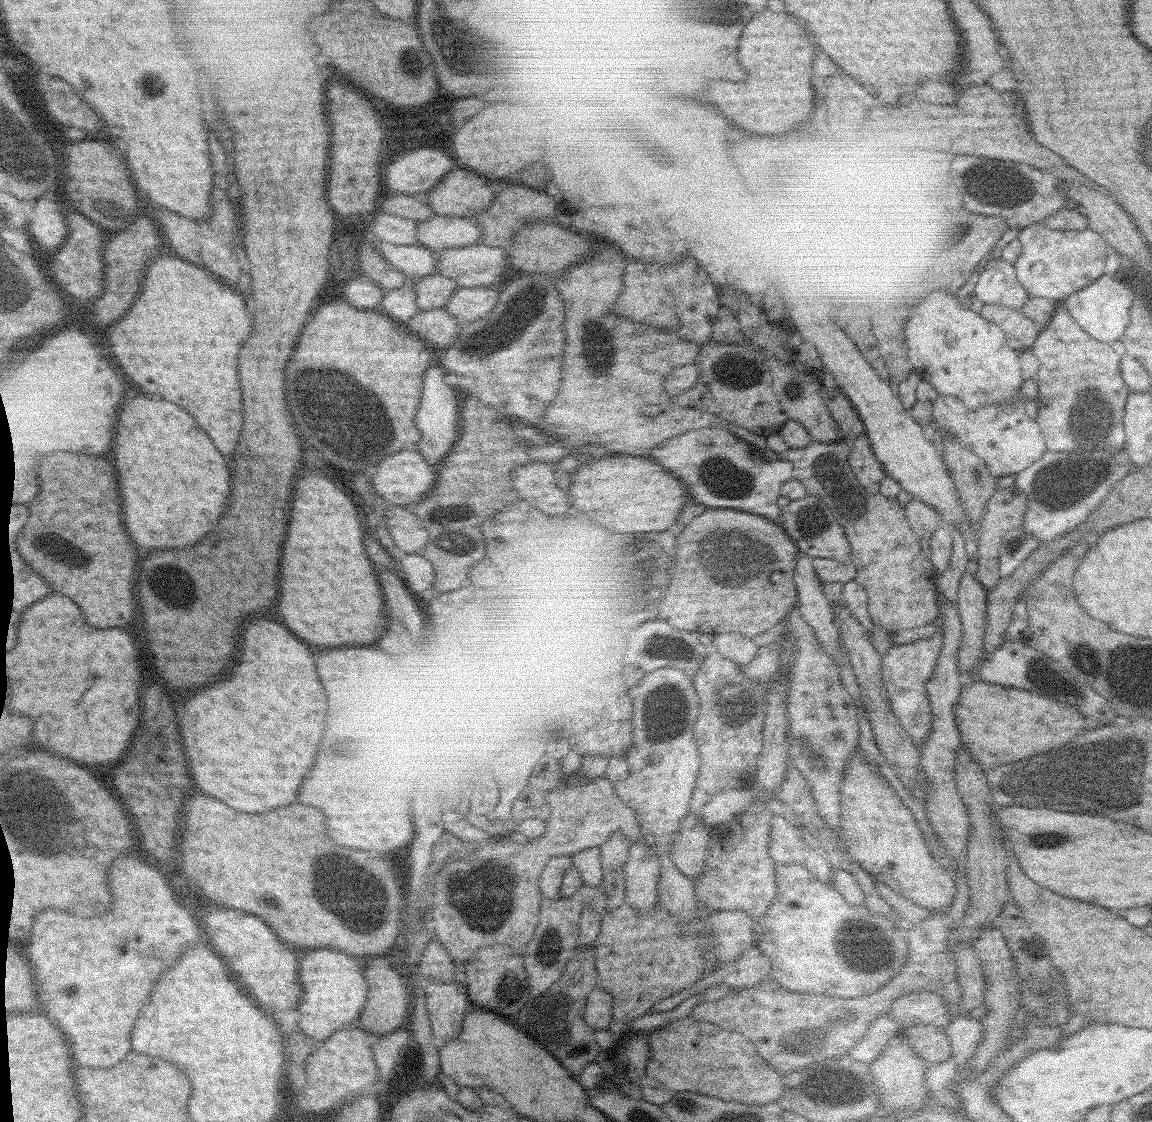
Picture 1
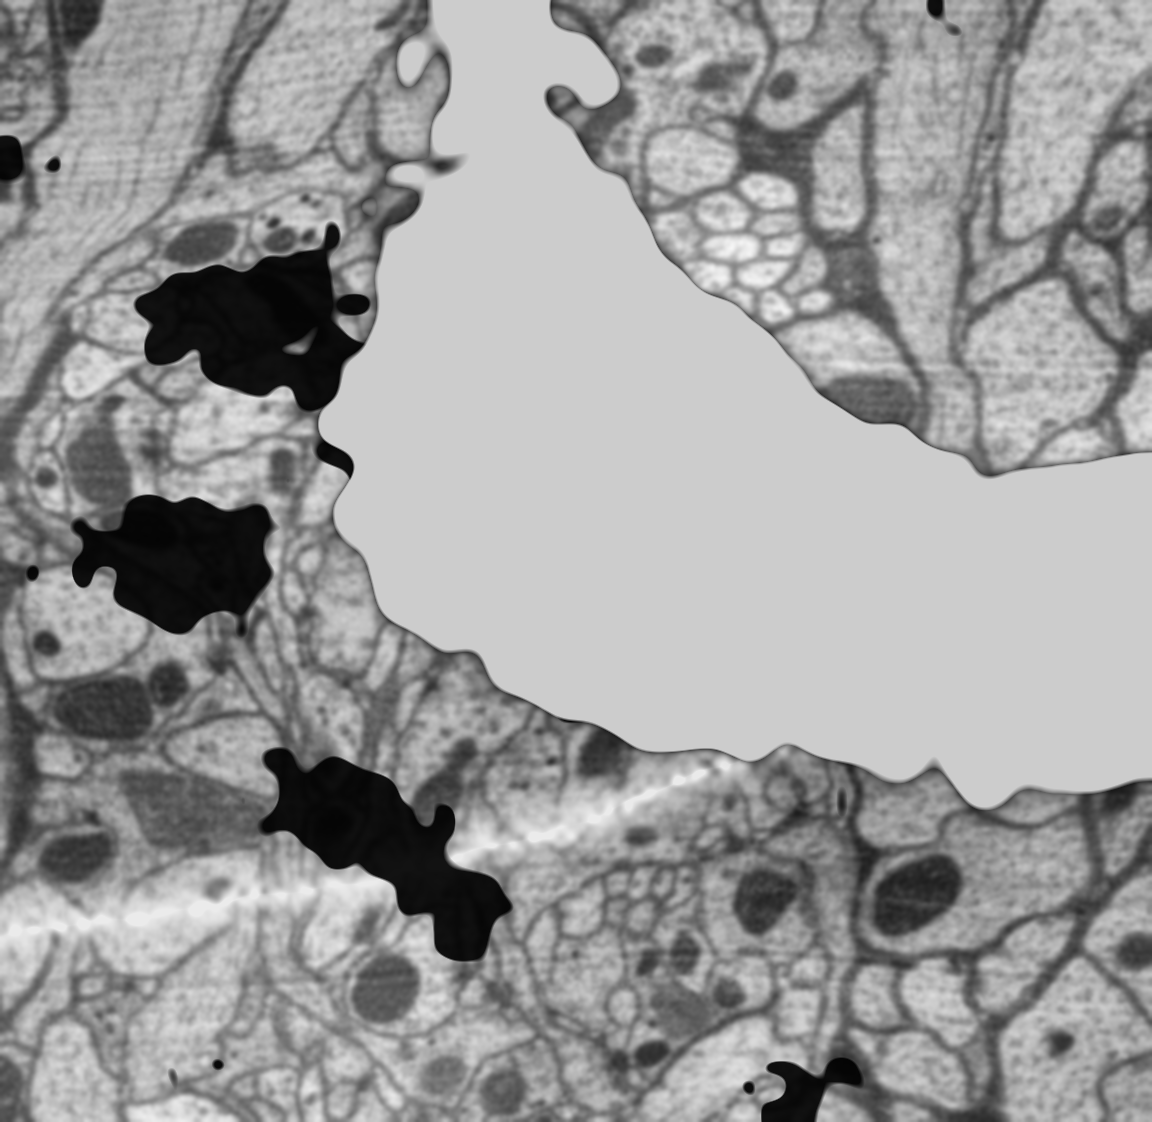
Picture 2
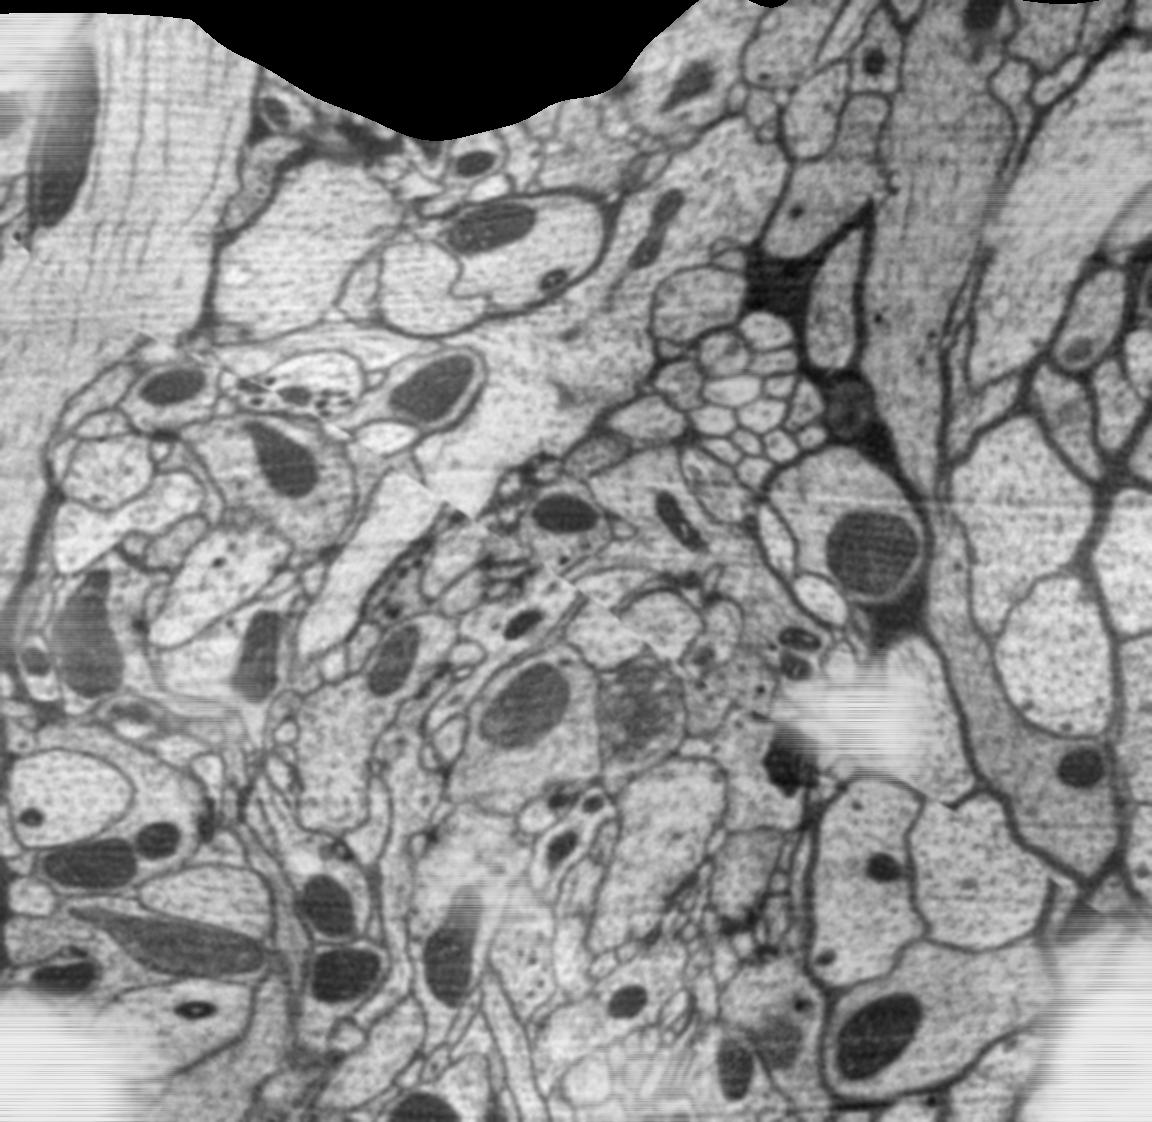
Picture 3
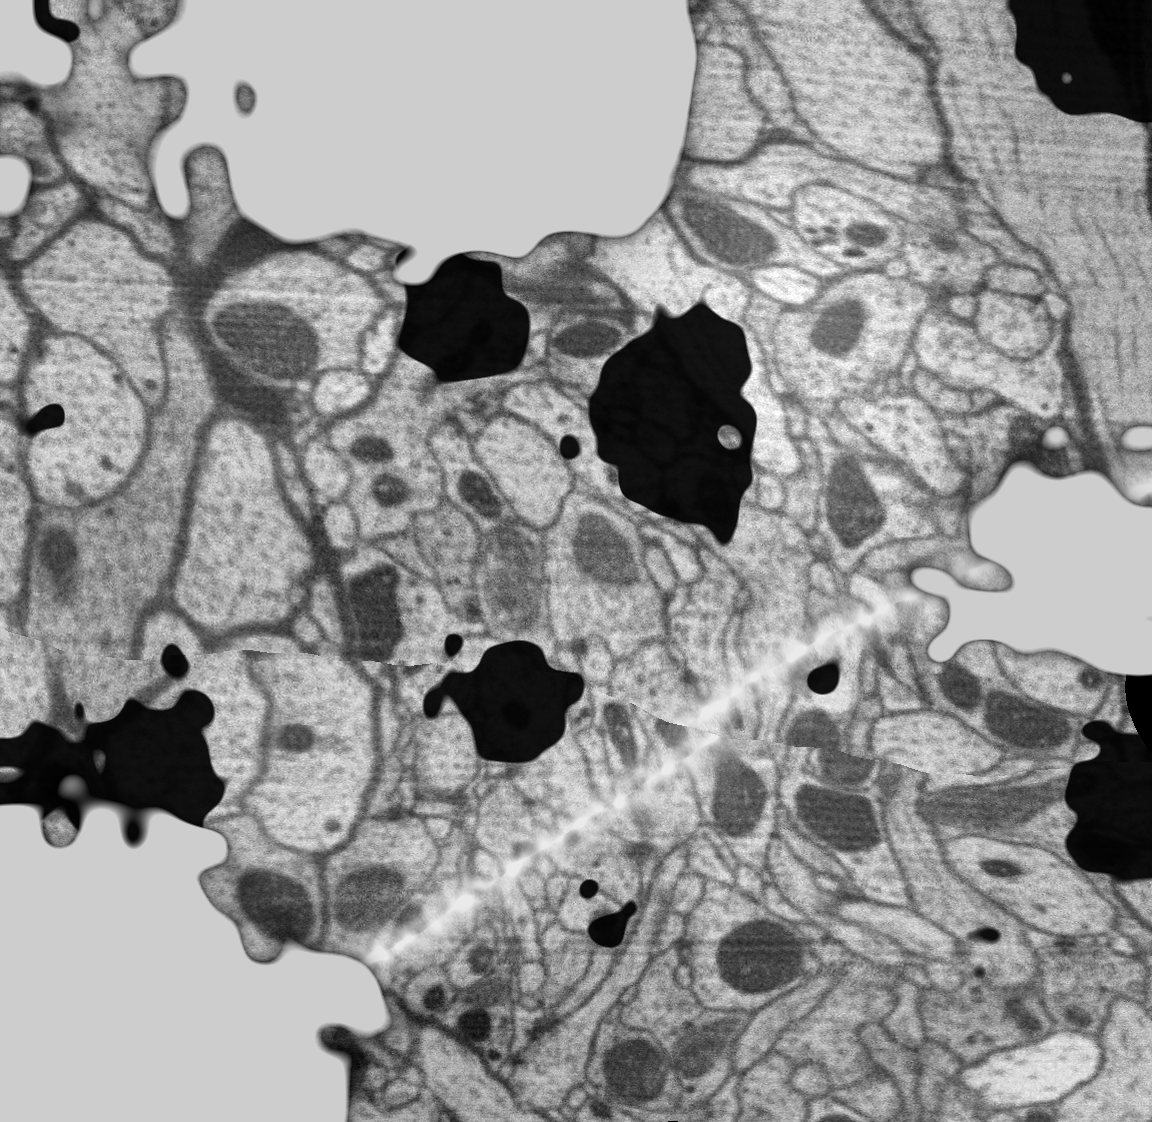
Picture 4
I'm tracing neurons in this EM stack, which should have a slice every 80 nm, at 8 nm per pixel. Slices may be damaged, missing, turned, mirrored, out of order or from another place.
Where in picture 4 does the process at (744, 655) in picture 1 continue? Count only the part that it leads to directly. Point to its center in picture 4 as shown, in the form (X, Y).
(596, 665)

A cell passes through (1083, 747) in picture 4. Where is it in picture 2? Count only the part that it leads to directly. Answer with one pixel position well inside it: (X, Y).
(50, 753)

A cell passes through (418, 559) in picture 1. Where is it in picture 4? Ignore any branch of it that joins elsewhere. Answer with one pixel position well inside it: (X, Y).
(340, 526)

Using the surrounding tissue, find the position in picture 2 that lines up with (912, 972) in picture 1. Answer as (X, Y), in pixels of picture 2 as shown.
(350, 1019)

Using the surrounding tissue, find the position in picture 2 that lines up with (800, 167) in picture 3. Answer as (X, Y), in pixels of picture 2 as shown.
(776, 52)

